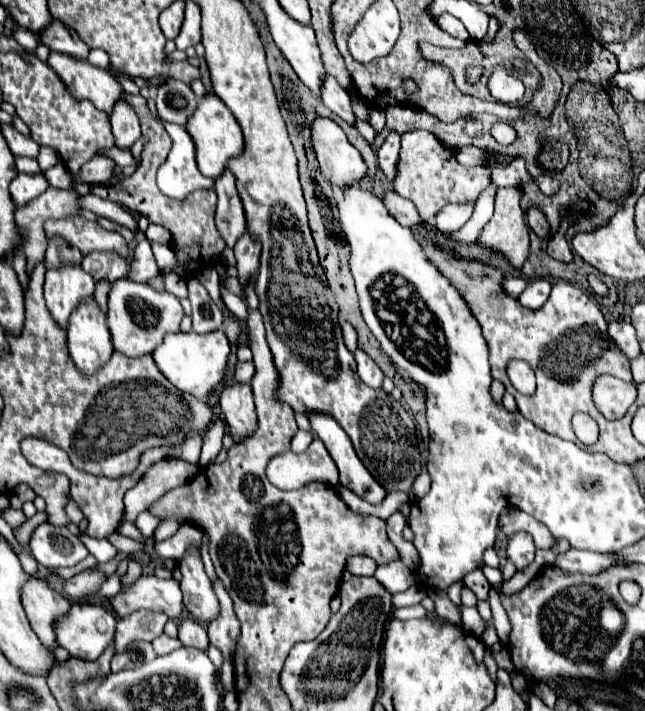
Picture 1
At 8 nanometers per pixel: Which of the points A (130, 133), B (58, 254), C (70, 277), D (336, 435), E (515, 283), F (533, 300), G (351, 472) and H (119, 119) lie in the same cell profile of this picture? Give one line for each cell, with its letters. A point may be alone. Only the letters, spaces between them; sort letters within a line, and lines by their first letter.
A H
B
C
D G
E
F

